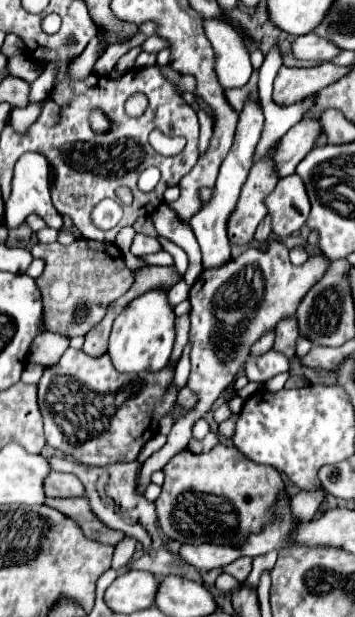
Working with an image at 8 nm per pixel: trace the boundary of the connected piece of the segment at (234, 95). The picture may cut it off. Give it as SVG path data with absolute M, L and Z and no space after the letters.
M251 77L251 81L242 88L225 89L229 105L237 112L241 111L241 105L245 105L245 99L251 95L257 95L257 77Z

